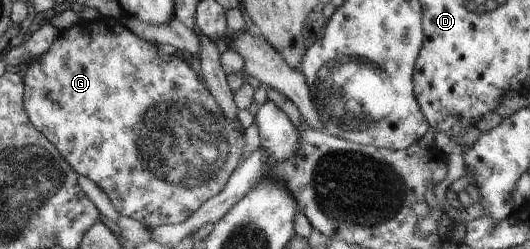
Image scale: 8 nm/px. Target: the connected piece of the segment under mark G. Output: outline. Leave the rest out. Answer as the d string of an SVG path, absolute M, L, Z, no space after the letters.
M101 16L90 21L81 20L76 25L60 32L42 57L36 57L34 61L26 63L23 93L25 94L23 106L27 110L28 121L32 123L32 127L54 145L58 153L79 176L87 177L96 183L108 196L110 205L119 215L135 219L150 230L161 225L174 225L185 221L201 204L204 204L204 201L210 200L224 188L230 175L243 159L244 129L240 127L238 121L235 124L225 117L221 107L216 104L215 98L208 92L200 77L194 74L184 60L175 54L164 54L154 43L142 41L132 31L126 29L117 18Z

